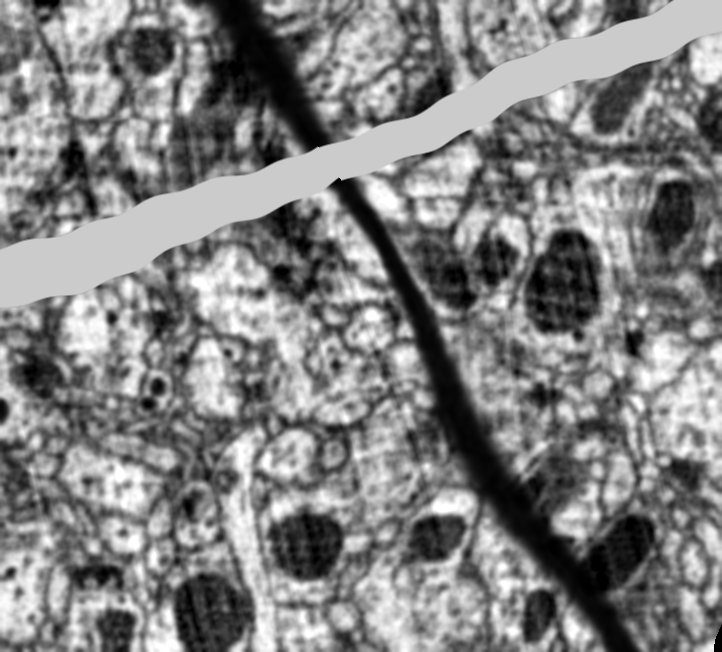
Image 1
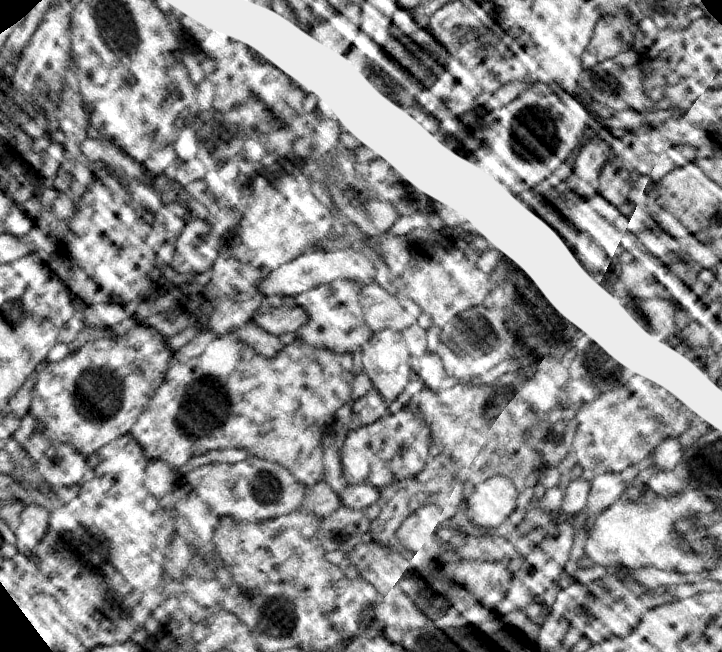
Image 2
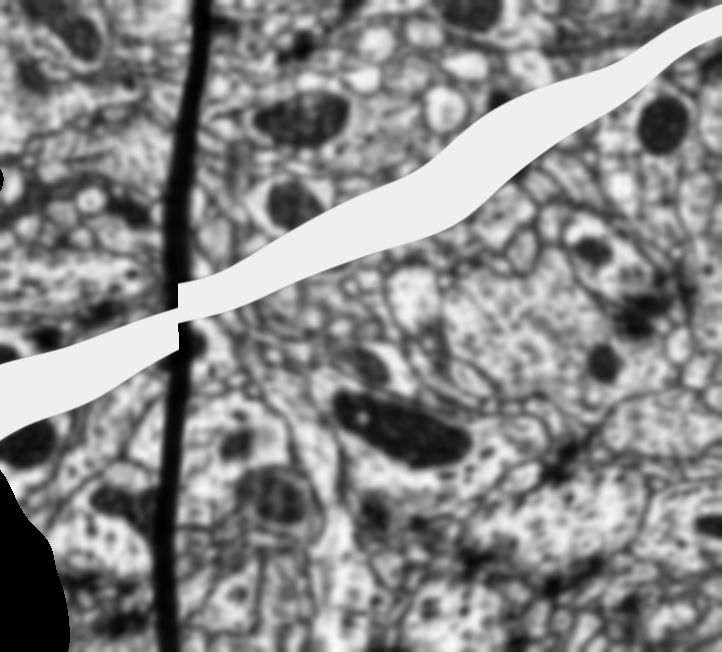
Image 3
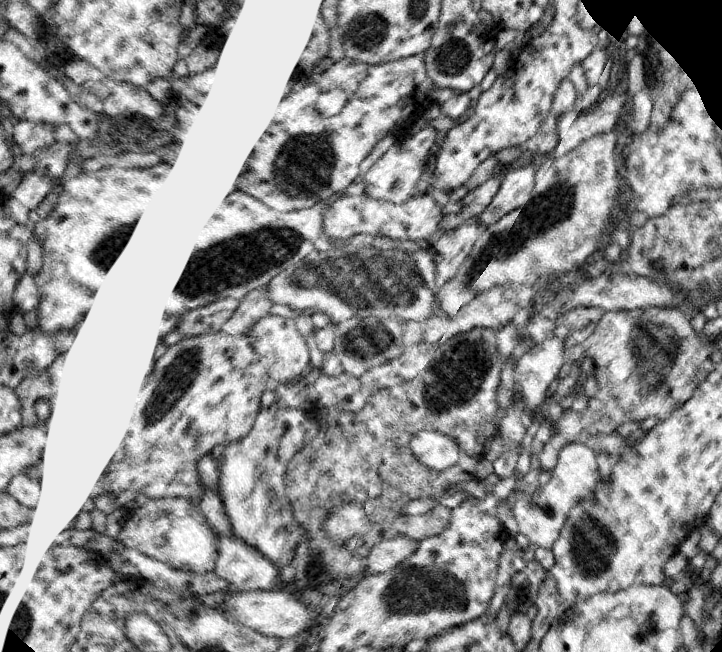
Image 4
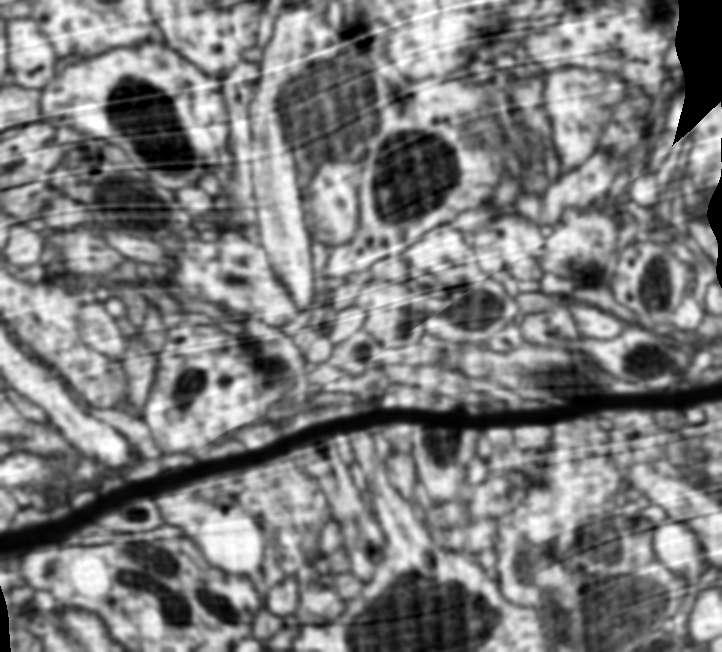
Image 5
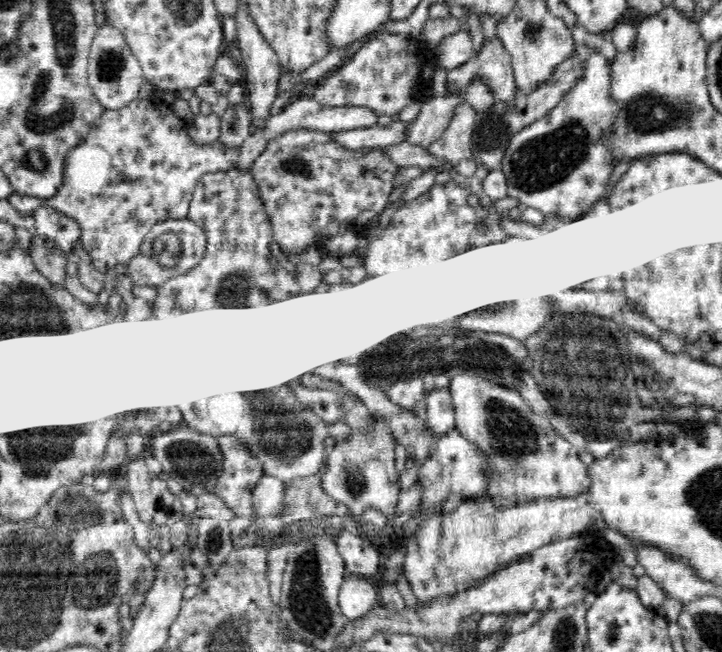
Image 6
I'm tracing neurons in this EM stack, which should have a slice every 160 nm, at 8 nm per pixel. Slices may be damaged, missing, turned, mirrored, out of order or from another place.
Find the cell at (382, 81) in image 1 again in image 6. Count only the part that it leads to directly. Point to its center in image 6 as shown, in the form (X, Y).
(358, 596)

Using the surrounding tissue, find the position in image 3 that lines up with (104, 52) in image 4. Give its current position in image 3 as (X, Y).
(258, 593)

